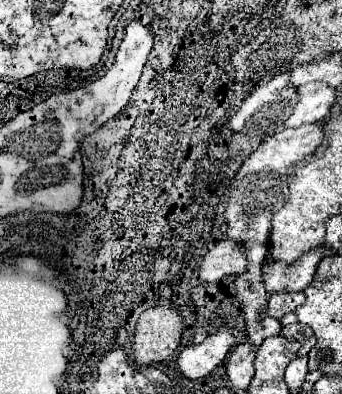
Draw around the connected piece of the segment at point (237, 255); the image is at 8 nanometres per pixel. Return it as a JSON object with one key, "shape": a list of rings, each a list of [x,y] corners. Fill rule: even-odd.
{"shape":[[[221,242],[199,264],[199,278],[203,282],[219,282],[223,276],[239,274],[247,270],[243,250],[235,242]]]}

